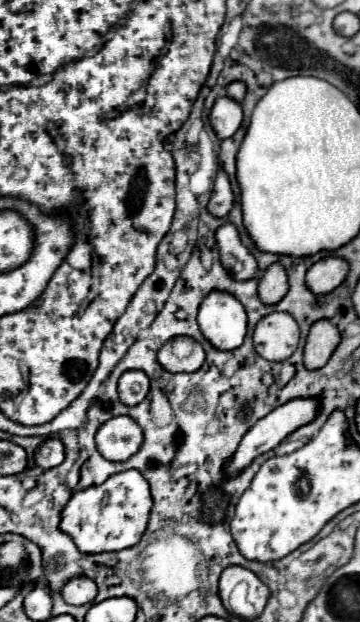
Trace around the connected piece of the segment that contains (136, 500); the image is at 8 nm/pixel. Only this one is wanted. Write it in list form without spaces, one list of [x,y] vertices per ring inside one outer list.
[[[128,469],[110,475],[102,485],[92,485],[76,491],[64,505],[58,527],[62,533],[72,537],[80,553],[120,551],[140,541],[148,525],[150,509],[152,497],[146,479],[136,469]]]

